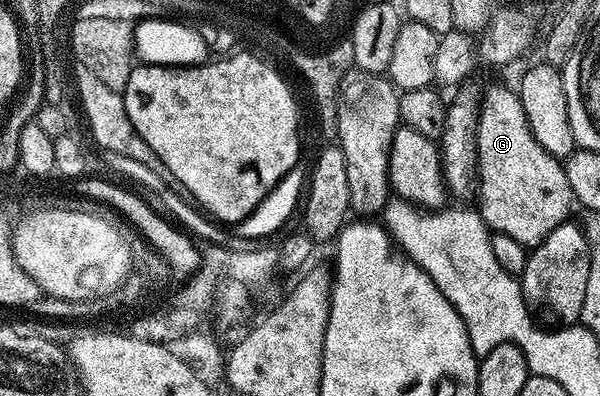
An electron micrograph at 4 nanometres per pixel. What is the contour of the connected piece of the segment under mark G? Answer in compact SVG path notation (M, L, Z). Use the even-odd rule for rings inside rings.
M493 85L479 100L477 111L477 181L475 193L481 196L479 212L486 225L495 233L511 235L511 239L519 239L526 247L536 247L555 231L555 227L566 224L570 220L569 212L575 209L575 198L571 191L571 183L567 183L564 164L551 156L531 135L531 127L527 123L527 115L523 111L518 90L508 89L505 85Z

